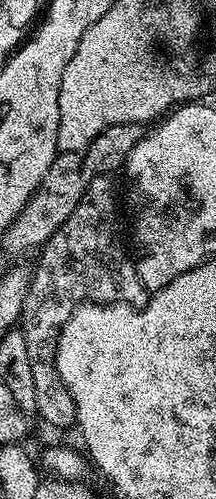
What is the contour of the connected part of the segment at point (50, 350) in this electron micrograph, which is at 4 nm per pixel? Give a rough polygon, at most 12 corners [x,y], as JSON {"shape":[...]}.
{"shape":[[96,177],[36,254],[19,327],[36,416],[74,428],[57,370],[77,306],[149,302]]}

